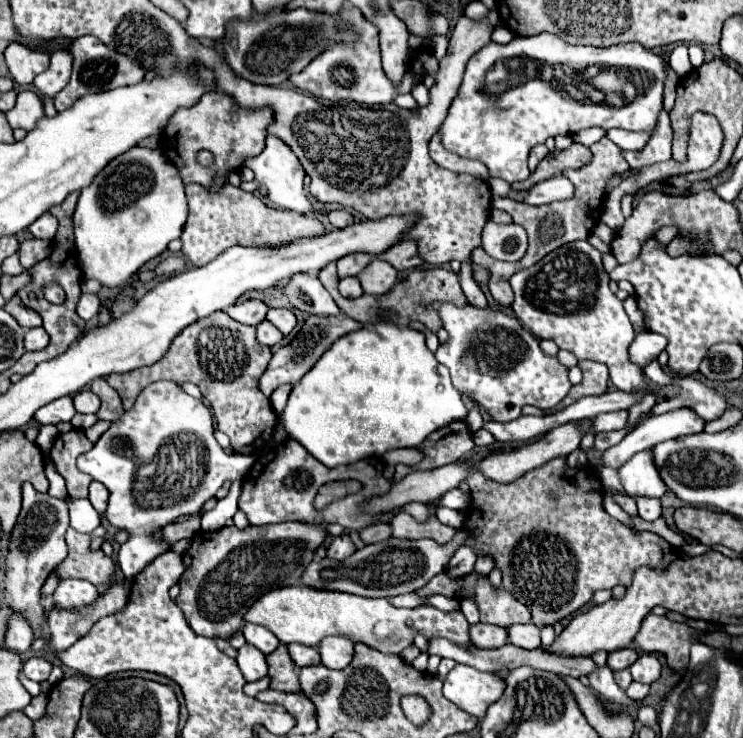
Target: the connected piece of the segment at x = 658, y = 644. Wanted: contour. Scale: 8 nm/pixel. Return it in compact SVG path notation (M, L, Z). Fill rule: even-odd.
M648 614L642 628L634 636L634 646L638 646L642 652L664 654L668 666L678 674L684 674L688 668L690 644L698 642L696 634L698 632L686 624L668 620L666 616Z

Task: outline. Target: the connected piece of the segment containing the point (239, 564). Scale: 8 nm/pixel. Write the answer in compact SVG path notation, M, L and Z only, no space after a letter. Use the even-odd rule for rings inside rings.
M312 524L250 526L246 530L224 526L214 532L200 530L190 538L190 550L182 554L186 570L180 576L180 594L174 602L196 634L228 640L240 628L246 610L258 596L270 588L298 584L324 538L324 526Z

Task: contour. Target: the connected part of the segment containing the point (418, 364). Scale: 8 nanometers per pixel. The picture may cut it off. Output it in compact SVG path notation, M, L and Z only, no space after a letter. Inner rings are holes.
M378 322L372 328L354 330L338 338L324 352L322 360L294 386L282 412L282 424L290 438L298 440L316 460L334 468L368 456L382 456L394 448L414 448L434 430L454 420L466 420L466 414L462 396L450 384L448 368L438 364L426 348L424 334L390 322Z

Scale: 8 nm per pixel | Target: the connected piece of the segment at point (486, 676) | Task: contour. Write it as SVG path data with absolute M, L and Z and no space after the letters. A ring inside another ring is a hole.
M456 664L444 680L444 696L478 720L484 718L490 704L500 700L504 688L500 676L464 664Z

